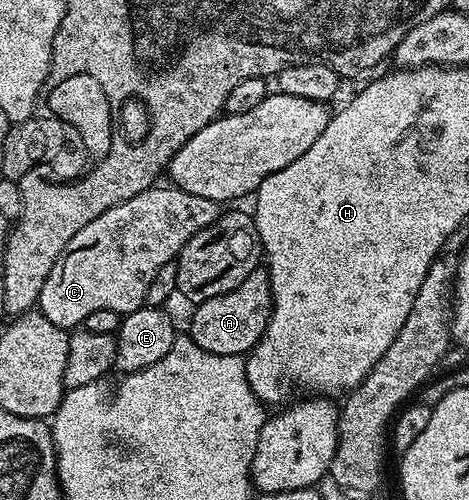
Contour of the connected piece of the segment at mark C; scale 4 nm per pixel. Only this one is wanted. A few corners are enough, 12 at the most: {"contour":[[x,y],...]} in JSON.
{"contour":[[146,188],[73,234],[37,311],[75,330],[144,307],[149,282],[221,214]]}

